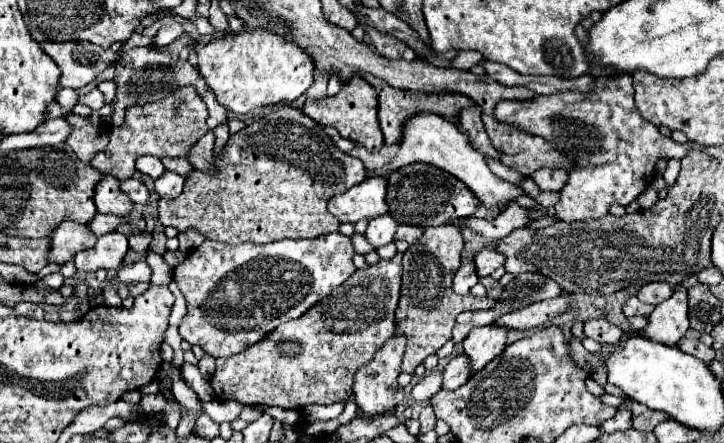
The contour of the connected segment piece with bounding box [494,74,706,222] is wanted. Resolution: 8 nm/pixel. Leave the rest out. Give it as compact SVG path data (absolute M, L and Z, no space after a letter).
M622 74L618 78L596 78L596 86L590 94L570 90L552 96L536 96L528 102L504 100L496 106L494 116L500 122L520 126L528 134L556 140L568 158L576 162L576 168L568 172L568 184L560 192L560 202L554 206L556 216L562 222L602 218L608 214L612 204L628 206L650 186L658 158L682 160L690 150L706 148L698 142L678 144L672 138L662 136L654 124L646 122L634 106L630 74Z

